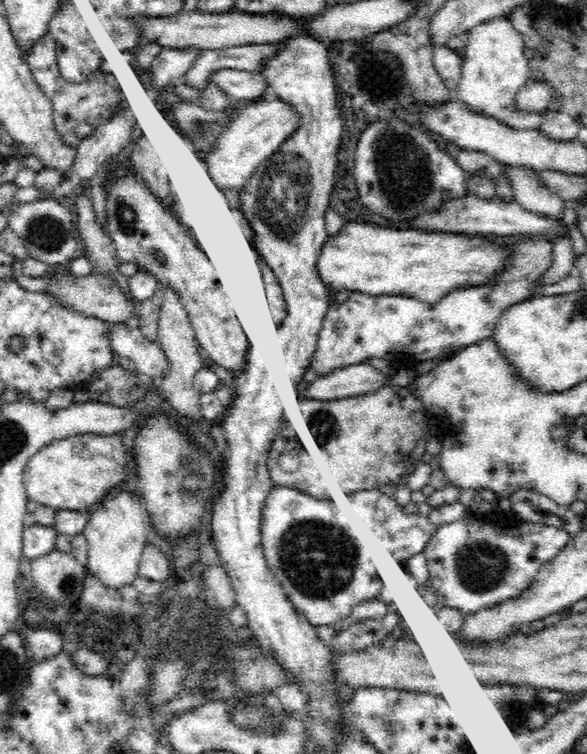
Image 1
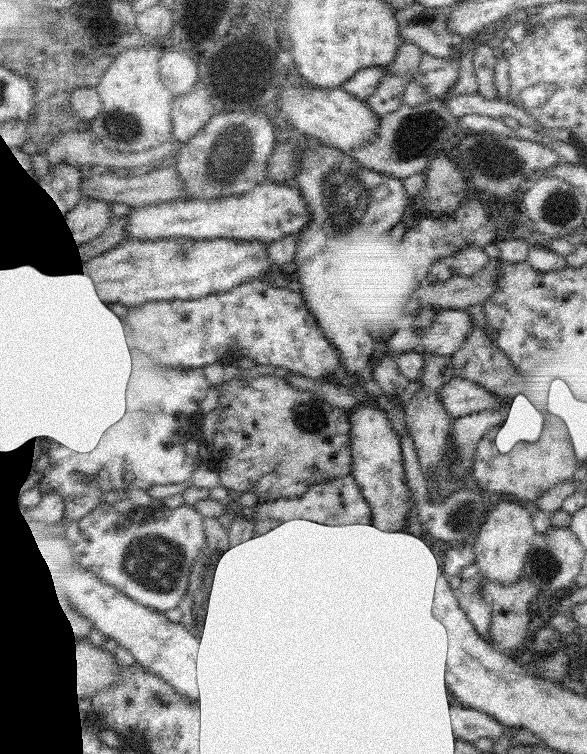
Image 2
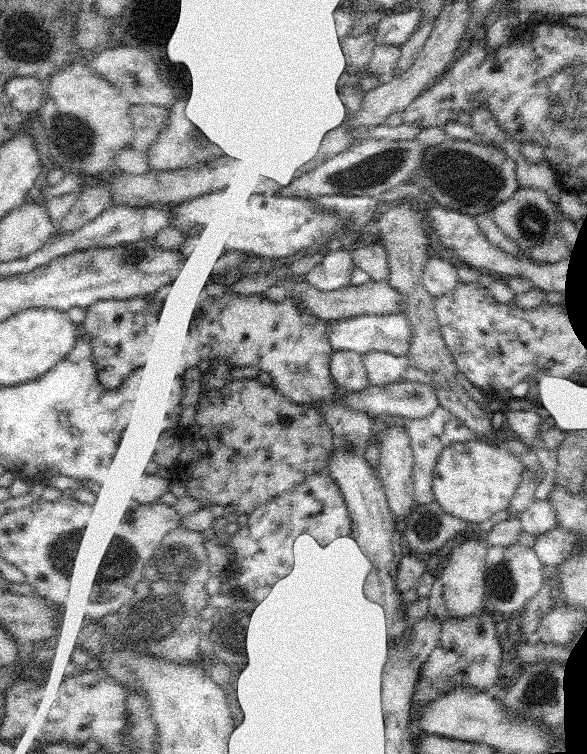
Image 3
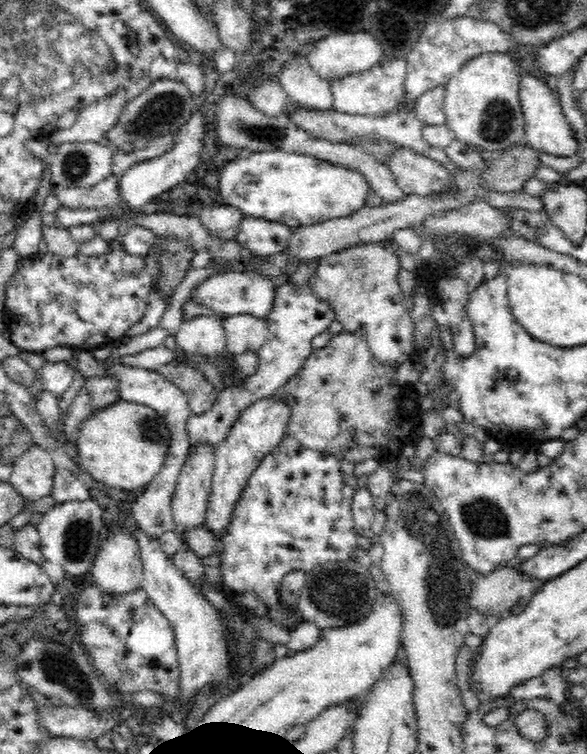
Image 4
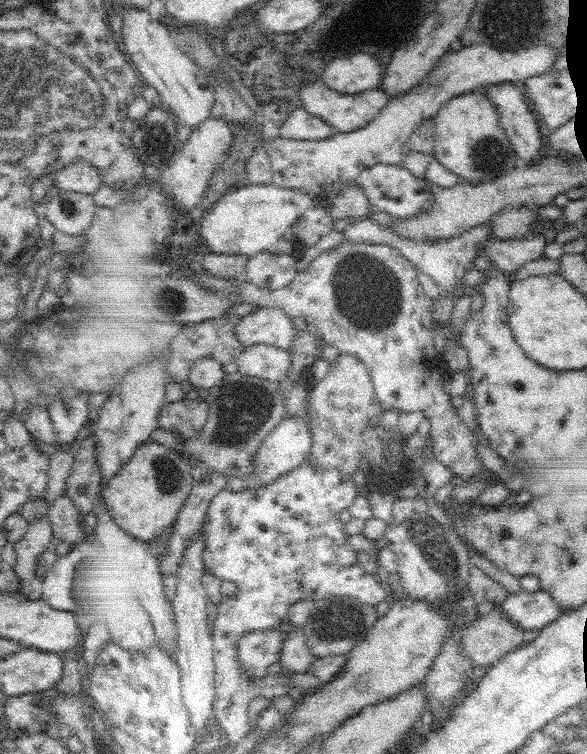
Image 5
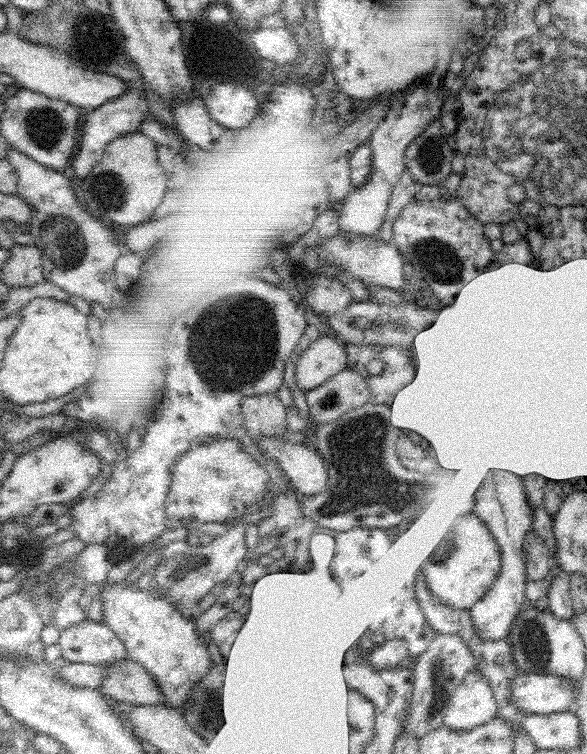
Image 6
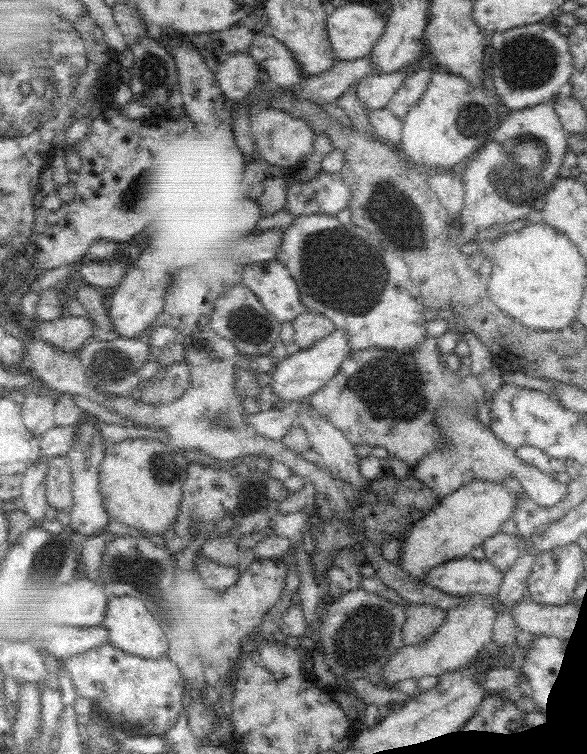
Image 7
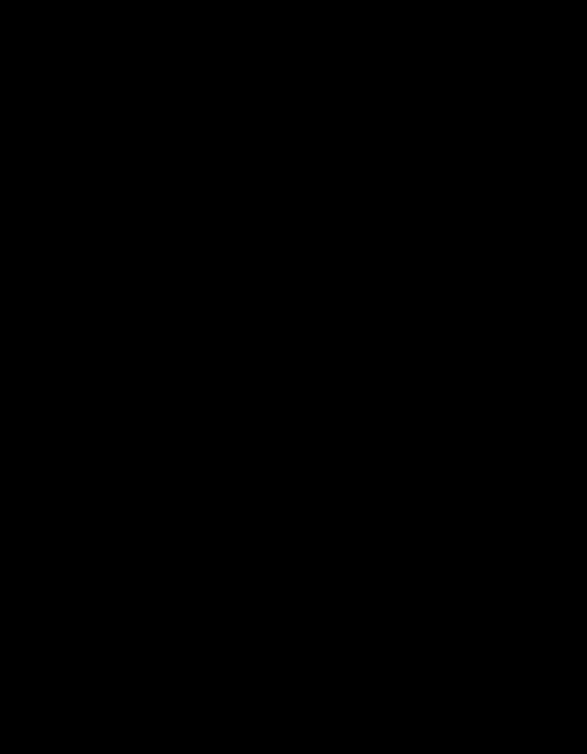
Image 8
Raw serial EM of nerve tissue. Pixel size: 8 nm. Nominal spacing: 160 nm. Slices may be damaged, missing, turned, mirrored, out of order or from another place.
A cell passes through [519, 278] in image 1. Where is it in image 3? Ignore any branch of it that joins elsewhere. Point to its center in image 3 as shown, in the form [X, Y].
[293, 346]

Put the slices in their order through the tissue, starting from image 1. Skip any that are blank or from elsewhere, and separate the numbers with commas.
1, 2, 3, 4, 5, 6, 7

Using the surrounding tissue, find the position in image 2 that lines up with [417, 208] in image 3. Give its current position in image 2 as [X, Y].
[449, 189]

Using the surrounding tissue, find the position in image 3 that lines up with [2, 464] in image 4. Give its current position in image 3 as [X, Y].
[576, 511]

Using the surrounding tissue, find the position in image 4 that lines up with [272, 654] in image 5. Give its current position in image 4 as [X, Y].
[270, 615]

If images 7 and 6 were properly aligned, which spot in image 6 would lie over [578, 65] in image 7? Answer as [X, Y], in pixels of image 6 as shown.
[0, 131]

